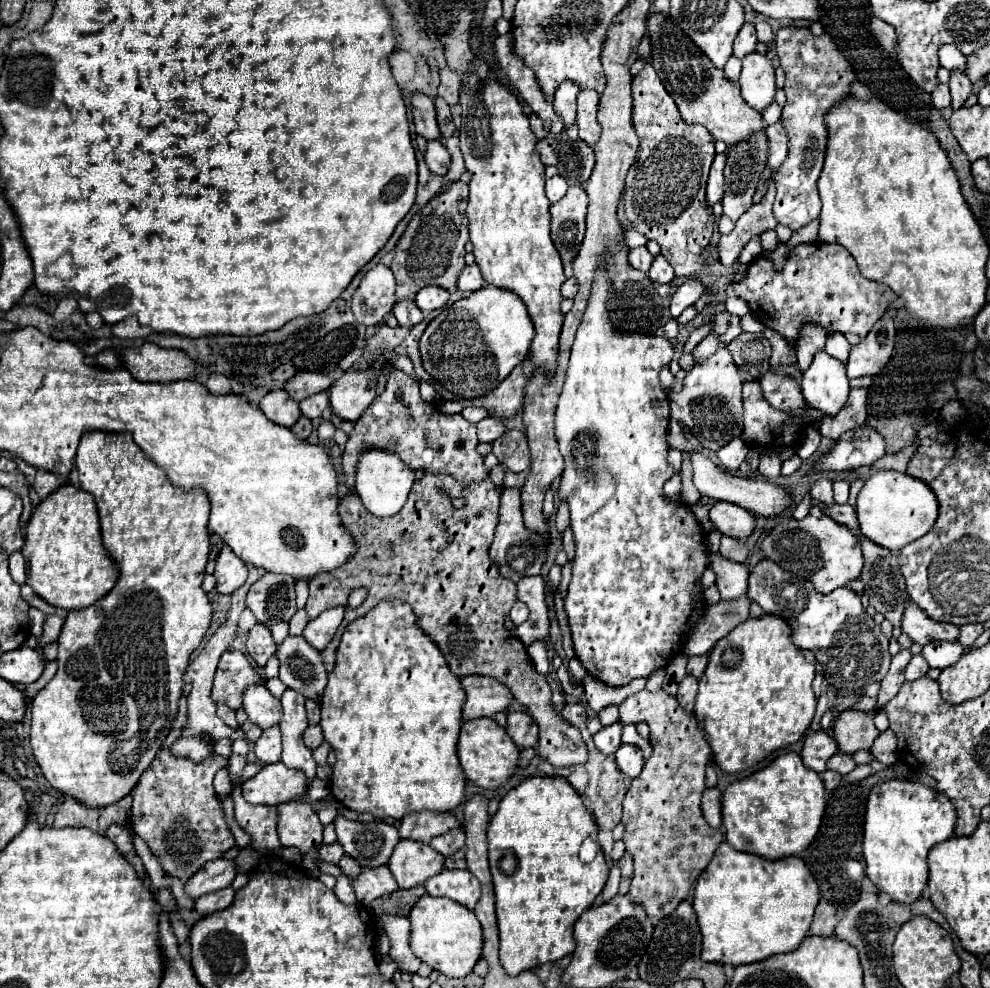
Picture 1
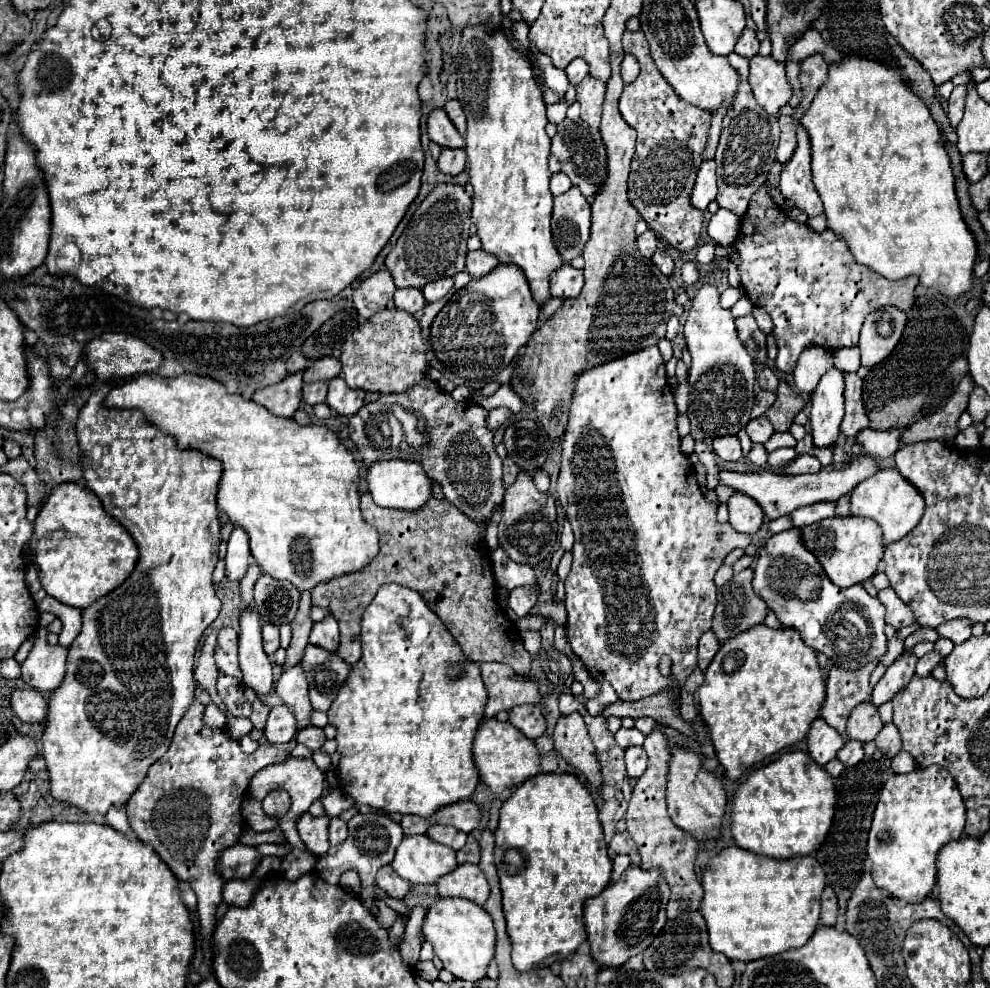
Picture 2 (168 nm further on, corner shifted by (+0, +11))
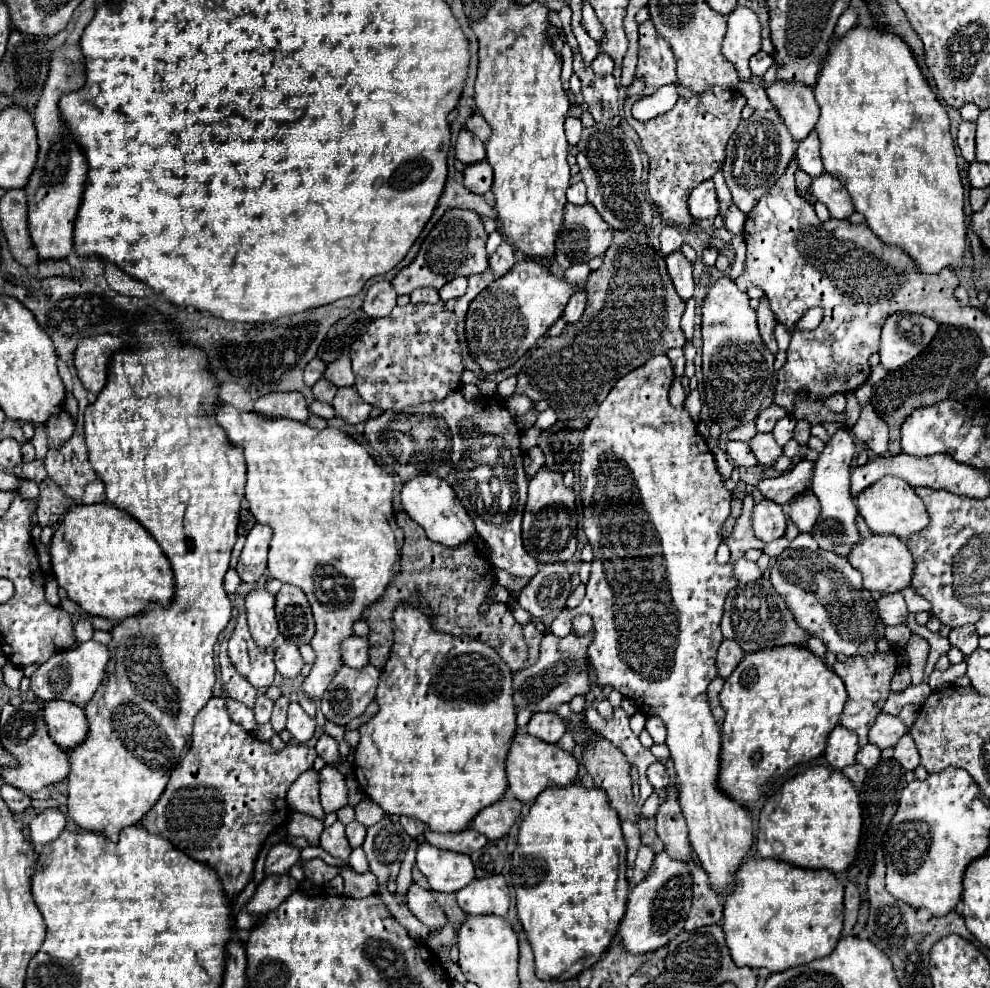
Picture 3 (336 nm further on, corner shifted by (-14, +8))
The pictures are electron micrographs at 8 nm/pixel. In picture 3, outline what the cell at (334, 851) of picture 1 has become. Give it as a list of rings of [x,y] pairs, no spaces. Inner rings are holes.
[[[354,820],[346,826],[346,836],[348,836],[348,842],[352,848],[360,848],[364,842],[364,836],[366,836],[366,826],[362,826],[360,822]]]

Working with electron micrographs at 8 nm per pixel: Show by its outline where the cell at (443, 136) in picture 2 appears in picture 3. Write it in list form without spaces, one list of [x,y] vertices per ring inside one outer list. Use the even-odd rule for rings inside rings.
[[[462,128],[458,132],[458,140],[456,140],[456,158],[462,164],[472,164],[472,162],[484,160],[486,158],[484,142],[482,140],[476,140],[470,130]]]

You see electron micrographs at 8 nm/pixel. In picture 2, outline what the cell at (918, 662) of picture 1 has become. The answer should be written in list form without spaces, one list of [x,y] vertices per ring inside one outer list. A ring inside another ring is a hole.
[[[930,651],[928,655],[924,655],[922,659],[918,659],[918,665],[916,665],[916,675],[918,677],[928,677],[928,675],[932,675],[932,671],[934,671],[934,667],[936,665],[940,665],[944,659],[936,653],[936,651]]]

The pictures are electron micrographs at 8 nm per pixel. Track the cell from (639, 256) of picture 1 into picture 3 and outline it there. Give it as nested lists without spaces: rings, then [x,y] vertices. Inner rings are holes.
[[[664,226],[664,230],[660,232],[660,252],[664,256],[680,250],[682,242],[684,242],[682,232],[678,228],[674,228],[674,226]]]

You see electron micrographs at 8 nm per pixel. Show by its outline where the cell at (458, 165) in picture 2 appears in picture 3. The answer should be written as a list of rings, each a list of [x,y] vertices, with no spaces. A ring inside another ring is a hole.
[[[486,160],[466,164],[462,184],[474,194],[486,194],[490,190],[490,184],[492,184],[492,168],[490,168],[490,164]]]

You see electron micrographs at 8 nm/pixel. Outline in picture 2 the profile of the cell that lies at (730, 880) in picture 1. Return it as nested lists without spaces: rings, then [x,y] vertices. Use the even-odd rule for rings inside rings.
[[[728,847],[710,857],[710,863],[702,875],[704,899],[700,913],[706,919],[710,933],[710,947],[716,953],[724,953],[730,961],[756,961],[794,947],[802,947],[820,923],[820,895],[826,885],[824,871],[814,857],[794,857],[788,861],[776,861],[764,855],[744,851],[740,847]]]

